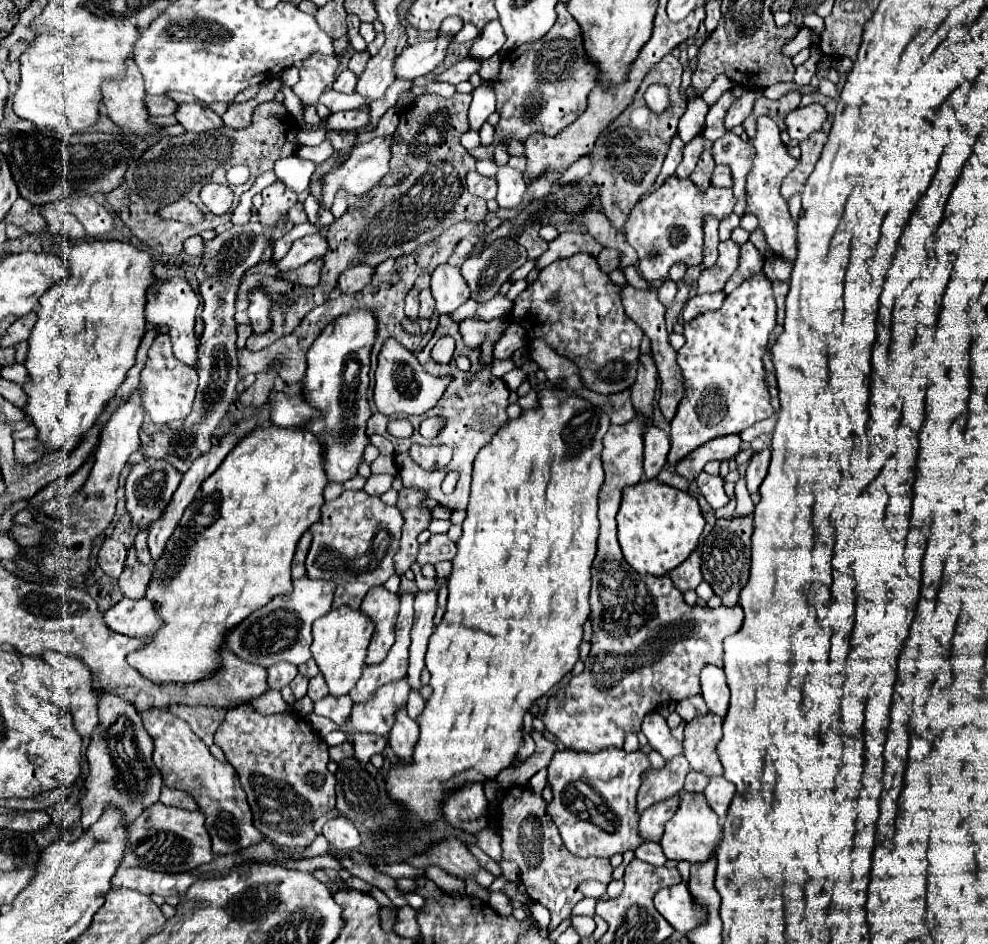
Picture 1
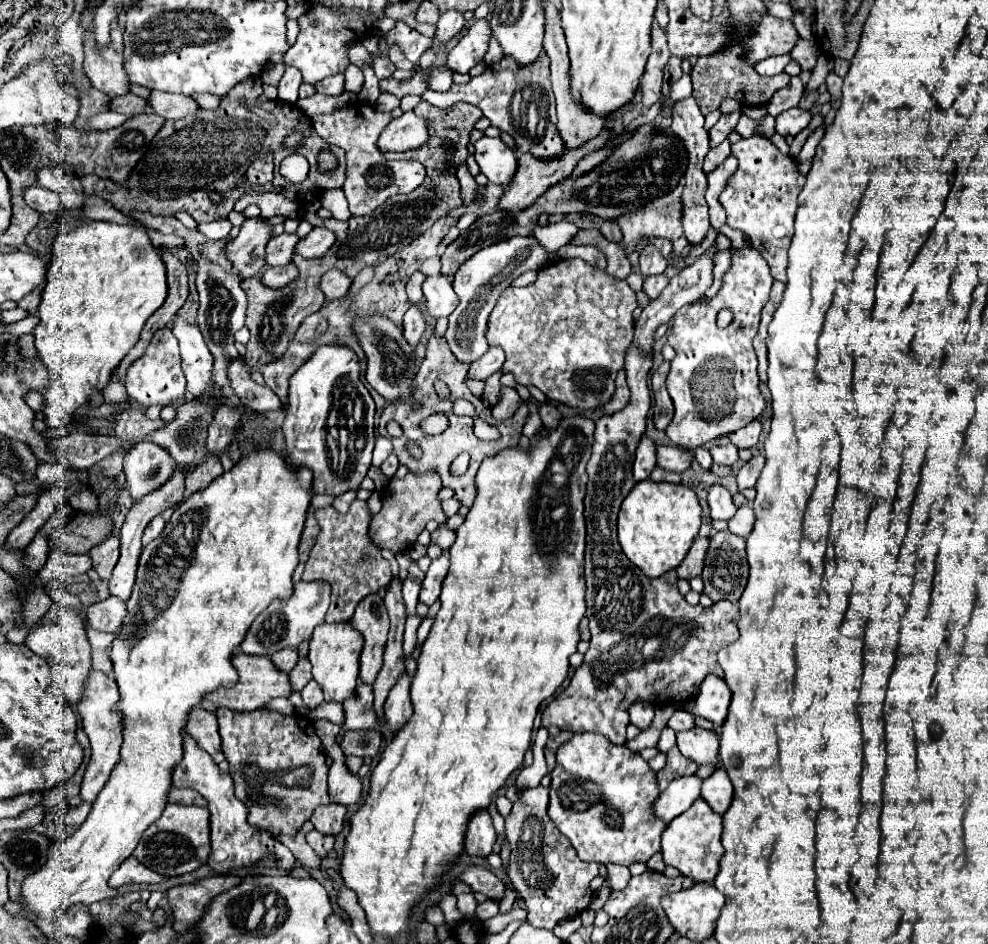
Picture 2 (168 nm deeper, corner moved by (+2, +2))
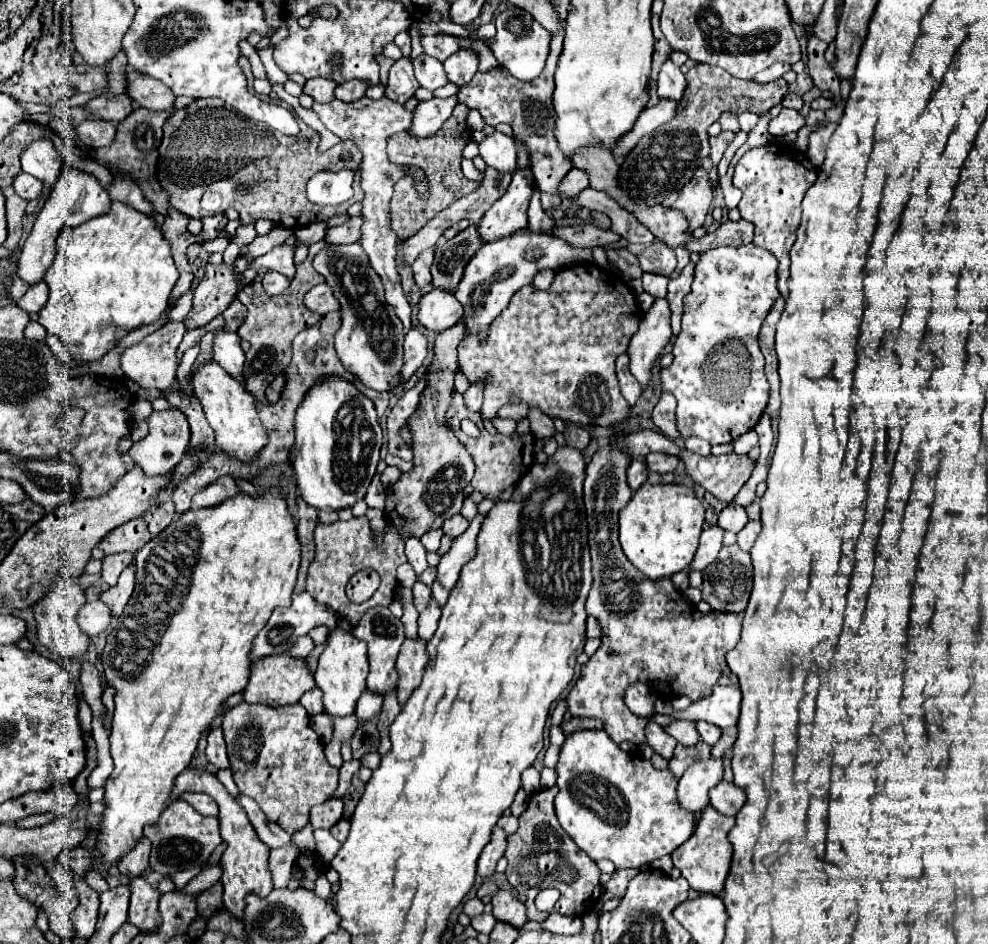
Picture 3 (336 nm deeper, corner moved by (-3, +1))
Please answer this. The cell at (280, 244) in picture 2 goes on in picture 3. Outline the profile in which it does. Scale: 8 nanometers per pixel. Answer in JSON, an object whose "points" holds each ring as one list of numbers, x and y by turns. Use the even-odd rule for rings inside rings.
{"points":[[278,244,276,248,272,248,270,252,266,252,264,256,258,256,252,260,252,264,246,268,246,272,242,274,242,284,244,286,250,284,254,280,254,276,258,274,258,270,276,270,288,278,294,278,294,246,286,246,286,244]]}

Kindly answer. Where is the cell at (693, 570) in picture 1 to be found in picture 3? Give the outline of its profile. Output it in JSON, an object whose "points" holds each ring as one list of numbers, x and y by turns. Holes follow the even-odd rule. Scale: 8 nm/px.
{"points":[[708,526,702,530,700,546,690,564,690,570,702,572,710,562,714,562,714,558,718,558,718,552,722,548,722,534,724,534,724,530,720,526]]}

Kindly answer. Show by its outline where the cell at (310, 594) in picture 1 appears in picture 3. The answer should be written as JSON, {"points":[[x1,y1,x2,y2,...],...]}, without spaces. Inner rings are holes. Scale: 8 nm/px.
{"points":[[300,592,292,596,292,604,288,608,276,608,268,620,268,624,258,632,258,636,252,642,252,650,250,656,256,658,264,658,264,656,272,656,272,654,284,654,294,642,296,638,308,634,312,628,324,624,330,630,336,628,338,616,334,614,334,610,330,610,330,606,324,606,322,602,318,602,314,596,310,596,308,592]]}

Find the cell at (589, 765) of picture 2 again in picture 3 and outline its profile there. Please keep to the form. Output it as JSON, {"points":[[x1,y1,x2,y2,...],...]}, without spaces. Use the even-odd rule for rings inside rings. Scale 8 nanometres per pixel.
{"points":[[580,730,566,736,556,764,558,796,554,800,556,816,566,834,582,848,594,862,608,858,616,868,642,868,666,854,672,854,692,834,696,814,686,814,676,802,678,780,670,770,656,770,650,760,632,752,624,752,618,744,606,738,604,730]]}

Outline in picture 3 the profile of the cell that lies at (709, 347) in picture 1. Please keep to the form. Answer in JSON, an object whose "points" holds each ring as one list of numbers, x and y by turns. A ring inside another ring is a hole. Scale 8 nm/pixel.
{"points":[[746,244,738,248,720,246,714,250,702,252,696,264,696,278,692,284,692,292,688,294,688,298,684,298,682,330,676,336,676,342,672,348,674,362,668,368,664,368,660,374,662,388,670,390,678,400,676,420,678,420,678,432,682,438,696,436,710,442,710,446,716,446,716,444,726,444,736,440,740,434,752,430,758,424,770,396,770,388,764,376,764,356,758,348,758,330,768,310,780,296,776,288,776,268,778,268,778,260,768,250,758,248,754,244],[686,358,730,358,730,362,722,366,726,370,726,378,730,378,730,402,726,398,724,388,708,388,700,384,696,386,696,380,702,380,706,370,702,370,702,374,694,374,692,370,694,366,690,366]]}

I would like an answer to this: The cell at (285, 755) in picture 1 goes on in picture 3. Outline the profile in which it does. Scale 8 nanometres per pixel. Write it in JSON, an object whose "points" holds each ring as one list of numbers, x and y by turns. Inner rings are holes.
{"points":[[238,704,226,712,222,722,224,738,228,744,230,768,240,794,250,796,258,802,270,822,276,822,288,834,302,830,308,824,308,814,314,804,322,804,332,798,338,788,338,768,332,768,324,758,324,742,316,736,310,726,310,716,300,704,270,708,262,704]]}

